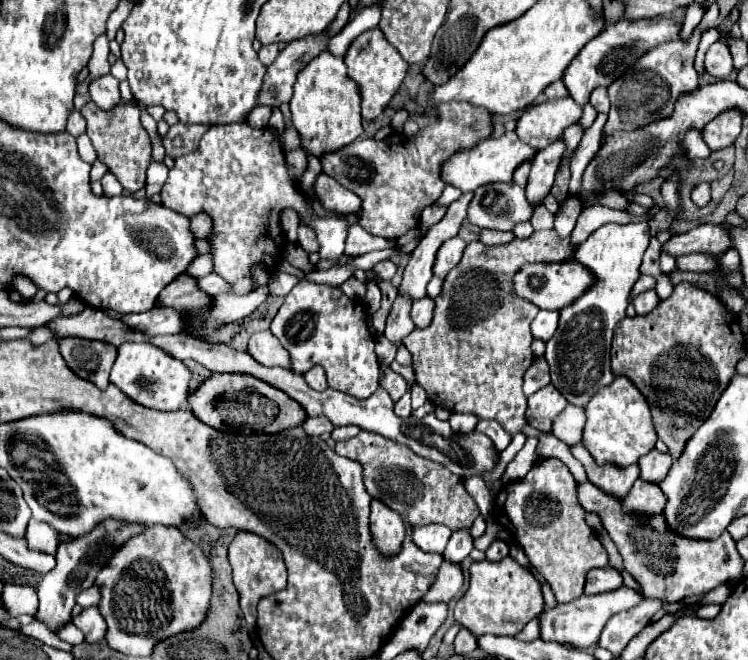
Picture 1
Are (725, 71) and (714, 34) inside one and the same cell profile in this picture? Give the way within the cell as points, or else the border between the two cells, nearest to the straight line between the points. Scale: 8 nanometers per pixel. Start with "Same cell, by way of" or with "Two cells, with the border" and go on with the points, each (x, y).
Two cells, with the border (707, 73), (705, 67), (703, 67), (705, 53), (709, 51), (709, 47), (713, 43), (721, 40)

